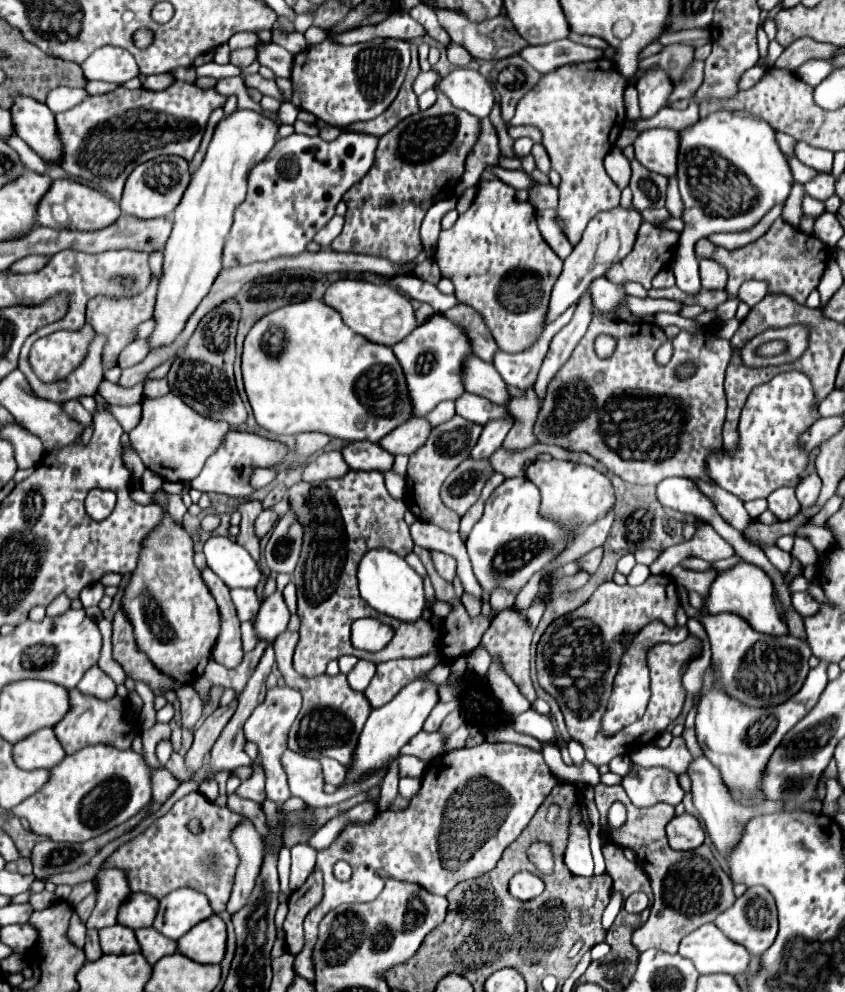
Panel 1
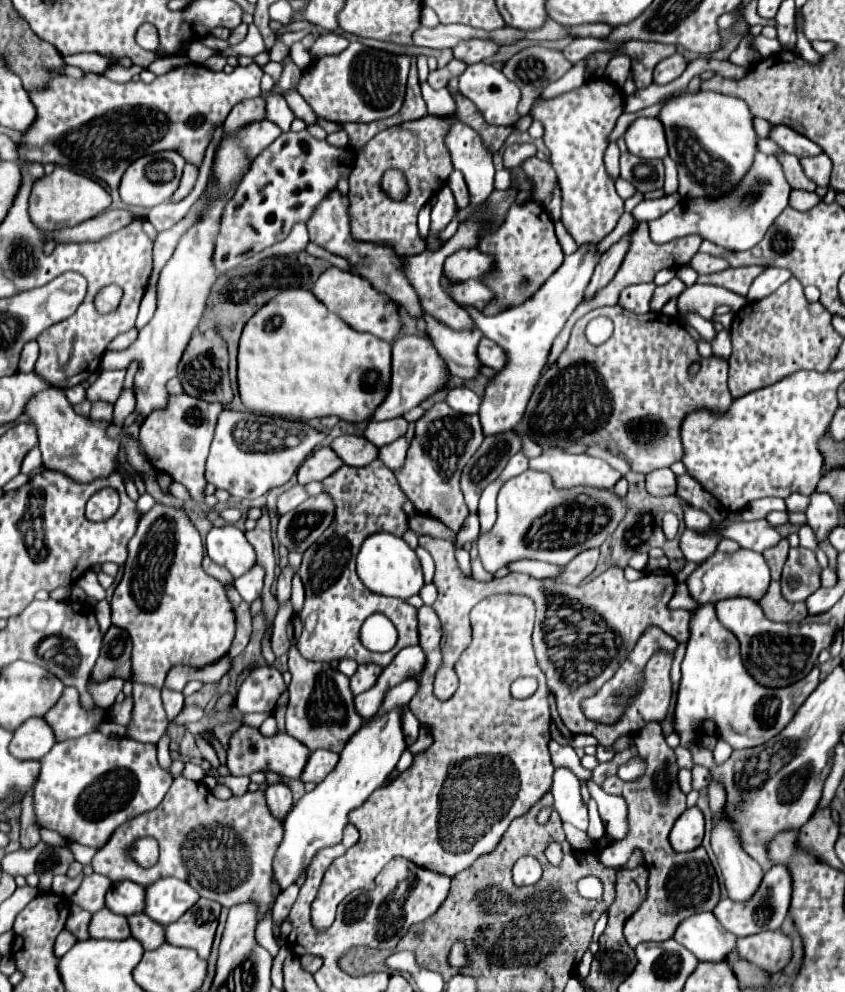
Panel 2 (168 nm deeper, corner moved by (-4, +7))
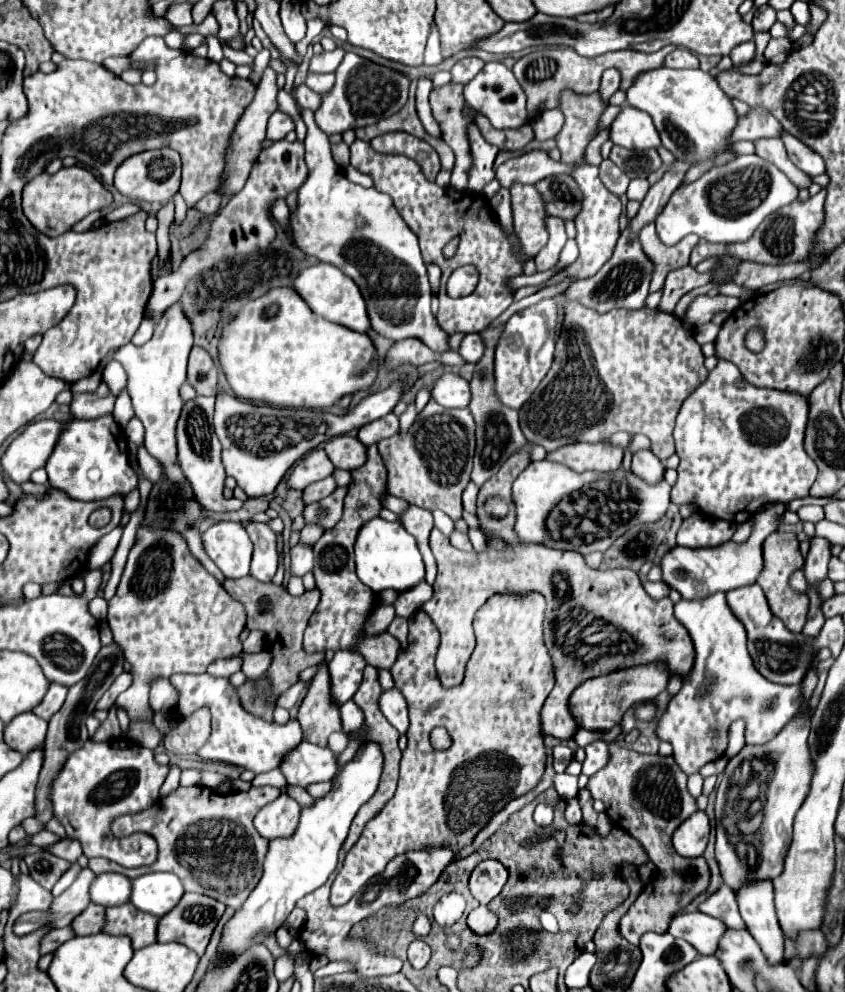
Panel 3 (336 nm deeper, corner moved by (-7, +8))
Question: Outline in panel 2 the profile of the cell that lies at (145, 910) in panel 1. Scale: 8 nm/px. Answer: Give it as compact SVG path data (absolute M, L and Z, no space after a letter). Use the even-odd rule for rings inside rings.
M132 881L114 883L106 895L106 907L124 917L130 917L132 913L144 913L144 887Z

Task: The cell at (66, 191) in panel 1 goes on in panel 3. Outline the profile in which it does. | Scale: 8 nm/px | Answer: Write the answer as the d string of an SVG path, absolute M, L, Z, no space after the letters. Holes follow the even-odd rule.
M63 166L55 174L41 172L29 184L23 188L21 194L23 200L23 214L27 220L45 236L59 236L67 230L71 230L79 220L83 220L93 210L101 210L113 202L111 192L85 168L81 166Z

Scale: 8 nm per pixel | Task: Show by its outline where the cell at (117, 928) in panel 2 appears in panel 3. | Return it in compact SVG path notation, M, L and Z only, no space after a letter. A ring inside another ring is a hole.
M89 904L75 920L71 922L71 928L75 936L89 936L89 934L99 934L105 924L105 908L99 904Z

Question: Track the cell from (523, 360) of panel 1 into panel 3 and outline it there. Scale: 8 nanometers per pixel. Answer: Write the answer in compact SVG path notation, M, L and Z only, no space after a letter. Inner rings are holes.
M465 334L457 352L461 354L461 358L465 362L473 362L475 364L483 356L483 352L485 352L481 336L479 334Z

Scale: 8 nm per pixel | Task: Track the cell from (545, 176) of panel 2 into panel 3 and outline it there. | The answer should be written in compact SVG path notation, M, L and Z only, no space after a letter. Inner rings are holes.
M549 176L535 186L541 192L547 212L551 216L557 216L563 220L575 220L579 212L579 200L583 198L581 198L579 186L571 176Z

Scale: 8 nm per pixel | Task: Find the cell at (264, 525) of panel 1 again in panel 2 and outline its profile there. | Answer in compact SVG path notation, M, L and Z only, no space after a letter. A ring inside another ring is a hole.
M294 485L294 487L290 487L290 491L282 493L282 495L278 497L278 501L276 501L278 515L284 515L284 513L296 509L306 497L308 497L308 495L306 495L306 491L304 491L302 485Z

